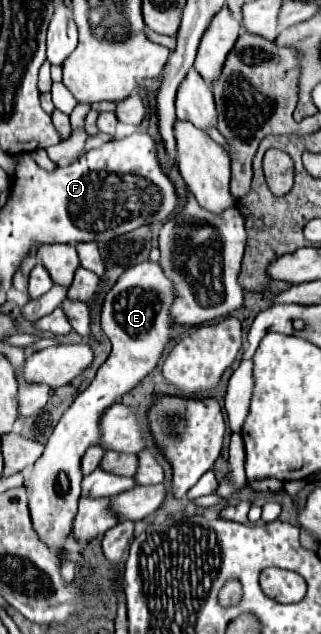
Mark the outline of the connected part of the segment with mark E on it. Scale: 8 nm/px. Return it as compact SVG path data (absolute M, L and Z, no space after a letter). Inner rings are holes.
M146 260L128 268L116 282L116 286L106 294L102 304L102 330L112 342L112 354L100 366L94 382L78 394L72 406L64 412L56 424L44 454L34 464L24 486L28 490L28 507L34 530L52 548L62 548L68 542L72 522L78 510L82 468L80 460L84 450L100 440L100 420L102 414L118 402L124 394L134 390L158 364L162 352L172 340L174 328L170 306L176 298L174 282L164 274L158 262Z

